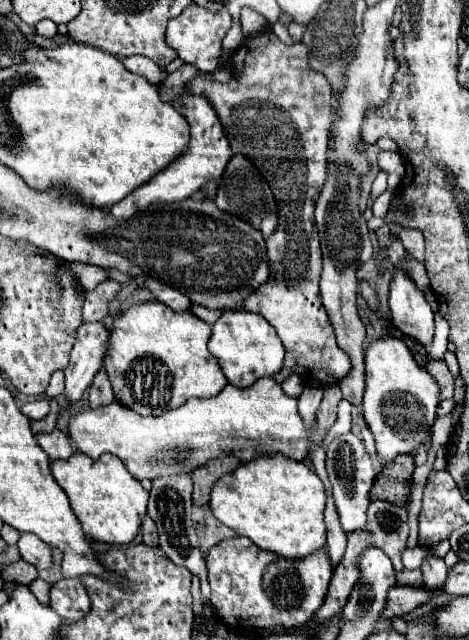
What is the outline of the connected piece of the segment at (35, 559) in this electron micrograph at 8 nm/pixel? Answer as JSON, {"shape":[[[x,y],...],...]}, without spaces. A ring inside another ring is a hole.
{"shape":[[[21,534],[17,548],[21,552],[21,558],[35,568],[49,568],[51,566],[51,548],[37,538],[35,534]]]}

